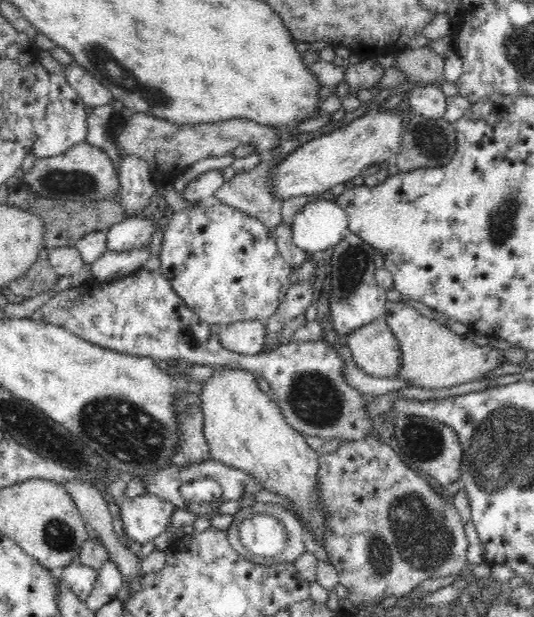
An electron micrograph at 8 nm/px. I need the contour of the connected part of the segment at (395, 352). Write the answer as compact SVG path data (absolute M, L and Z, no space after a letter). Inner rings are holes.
M383 318L346 334L353 363L376 378L395 378L402 368L402 349Z

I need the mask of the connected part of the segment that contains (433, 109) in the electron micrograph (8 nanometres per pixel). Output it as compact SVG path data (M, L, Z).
M420 84L419 87L405 87L410 94L406 95L412 113L428 119L440 119L446 115L447 97L437 85Z

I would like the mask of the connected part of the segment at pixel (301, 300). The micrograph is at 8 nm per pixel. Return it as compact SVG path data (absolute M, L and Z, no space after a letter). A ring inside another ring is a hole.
M308 281L290 285L277 311L268 320L264 321L267 331L265 342L267 347L261 350L262 353L278 350L278 346L281 346L280 340L282 340L282 330L285 329L288 323L296 319L297 316L305 314L311 301L312 285L310 285Z

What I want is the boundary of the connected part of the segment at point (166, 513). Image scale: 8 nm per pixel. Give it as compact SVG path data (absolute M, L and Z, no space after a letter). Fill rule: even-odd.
M144 493L120 502L120 518L124 531L136 543L150 546L151 542L172 524L176 505L160 497Z

